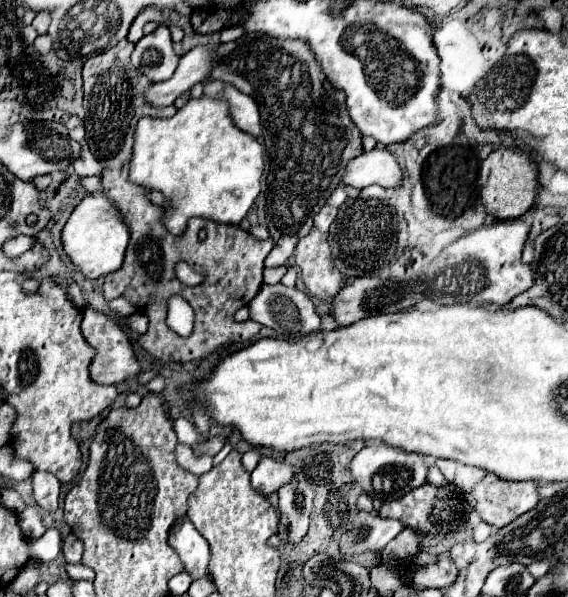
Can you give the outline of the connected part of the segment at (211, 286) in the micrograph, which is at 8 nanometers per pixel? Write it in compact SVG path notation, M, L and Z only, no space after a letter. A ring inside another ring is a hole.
M122 39L114 47L86 59L82 67L86 141L90 151L106 165L106 173L102 173L104 195L116 203L130 229L130 243L126 249L124 265L116 273L104 277L104 297L110 301L126 295L138 307L138 311L146 313L148 317L158 317L150 319L148 333L140 337L140 345L156 359L176 363L200 361L224 343L248 341L258 335L258 323L236 323L234 313L244 307L246 301L250 303L250 299L258 293L262 285L264 259L272 251L272 241L254 239L238 225L224 225L210 219L196 219L196 225L190 223L182 235L172 235L162 223L164 211L150 203L150 191L128 181L128 163L132 157L132 141L138 119L144 115L176 113L176 107L156 107L146 101L144 93L152 81L144 75L130 75L132 51L134 43ZM202 225L208 231L206 241L198 241L198 231ZM178 261L192 265L196 273L204 275L204 281L196 287L182 285L174 277L174 265ZM172 295L180 295L182 299L190 301L196 313L196 325L190 337L180 337L166 325L166 303Z

